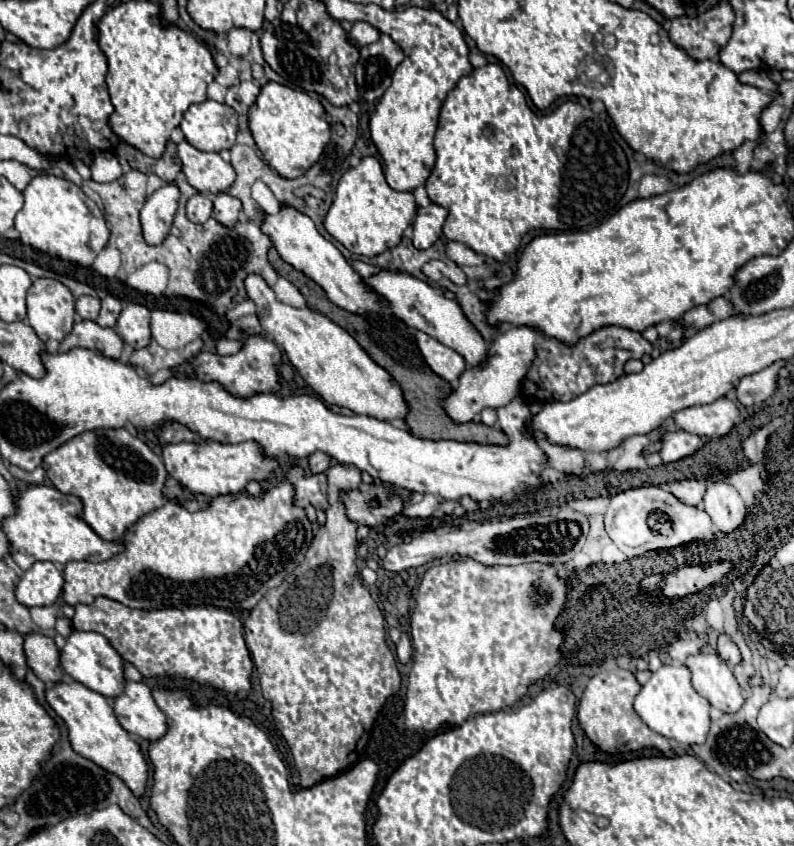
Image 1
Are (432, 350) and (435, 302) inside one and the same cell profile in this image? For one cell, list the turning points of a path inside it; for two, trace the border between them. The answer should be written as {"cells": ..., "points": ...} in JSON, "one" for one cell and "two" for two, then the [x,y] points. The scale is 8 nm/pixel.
{"cells":"two","points":[[415,331],[425,332],[431,338],[435,338],[441,344],[458,352],[468,362],[468,367]]}

